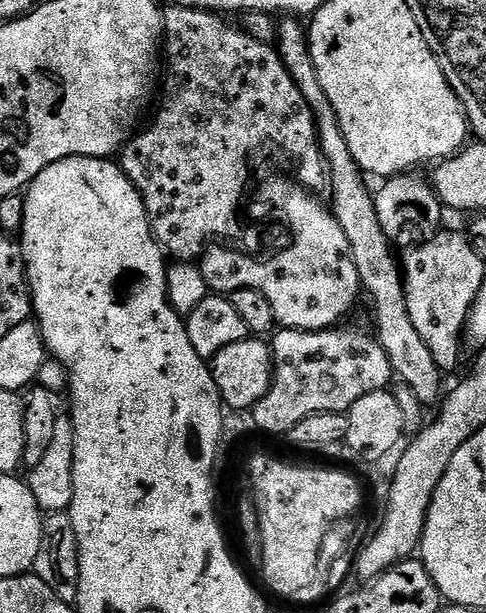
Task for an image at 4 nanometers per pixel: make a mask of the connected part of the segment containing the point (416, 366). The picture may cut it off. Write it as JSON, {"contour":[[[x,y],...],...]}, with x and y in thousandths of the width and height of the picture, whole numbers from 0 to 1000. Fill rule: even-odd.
{"contour":[[[586,28],[576,33],[570,47],[568,80],[578,91],[591,119],[615,139],[615,152],[623,152],[623,165],[640,171],[640,184],[652,206],[652,235],[669,258],[673,274],[673,299],[685,305],[685,331],[681,343],[698,361],[698,374],[706,374],[714,387],[714,400],[722,406],[722,426],[730,426],[730,445],[739,445],[739,458],[749,480],[759,480],[767,493],[767,520],[776,525],[772,551],[782,560],[788,576],[809,597],[811,613],[827,626],[844,631],[846,641],[866,661],[897,659],[909,649],[907,612],[912,602],[895,589],[887,569],[862,550],[854,530],[846,524],[846,511],[837,511],[833,485],[833,460],[821,423],[809,418],[811,398],[788,380],[788,367],[780,367],[780,347],[772,341],[772,318],[751,297],[743,271],[730,263],[722,243],[714,237],[714,223],[706,223],[706,210],[698,204],[698,191],[673,165],[673,152],[665,152],[665,139],[656,139],[656,119],[648,119],[648,100],[636,85],[636,60],[626,42],[617,44],[613,33]]]}

